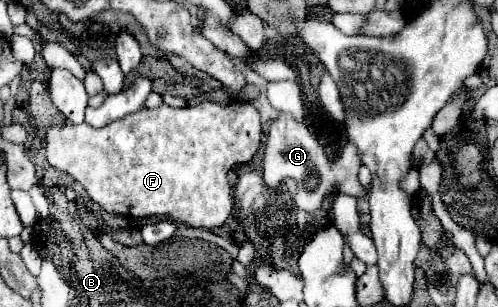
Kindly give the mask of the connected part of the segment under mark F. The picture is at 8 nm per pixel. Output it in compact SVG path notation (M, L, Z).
M206 101L196 107L176 109L162 105L158 109L144 109L100 129L86 123L52 127L46 133L46 157L52 167L72 175L88 191L90 199L110 213L126 217L164 217L198 229L214 229L228 219L234 207L228 171L234 165L248 163L258 151L260 139L260 113L250 101L232 105Z

